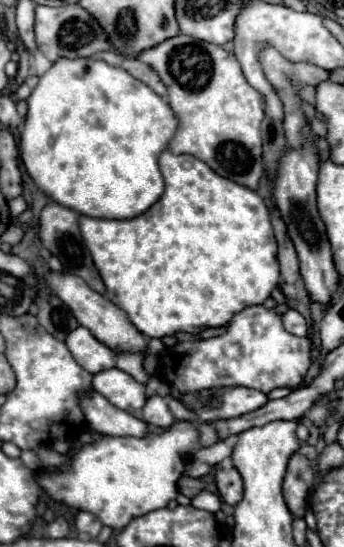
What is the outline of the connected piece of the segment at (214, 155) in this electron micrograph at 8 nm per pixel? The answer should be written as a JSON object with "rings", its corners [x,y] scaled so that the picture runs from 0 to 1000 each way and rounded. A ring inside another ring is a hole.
{"rings":[[[517,62],[407,95],[401,106],[436,117],[488,157],[488,190],[523,216],[494,278],[558,282],[645,325],[750,347],[767,318],[756,249],[767,197],[756,168],[715,150],[686,102],[645,84]]]}

